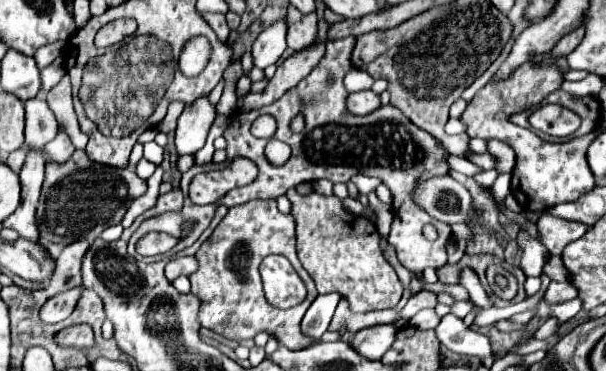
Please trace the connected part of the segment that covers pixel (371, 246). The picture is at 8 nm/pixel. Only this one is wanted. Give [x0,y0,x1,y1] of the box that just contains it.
[286,189,403,313]

